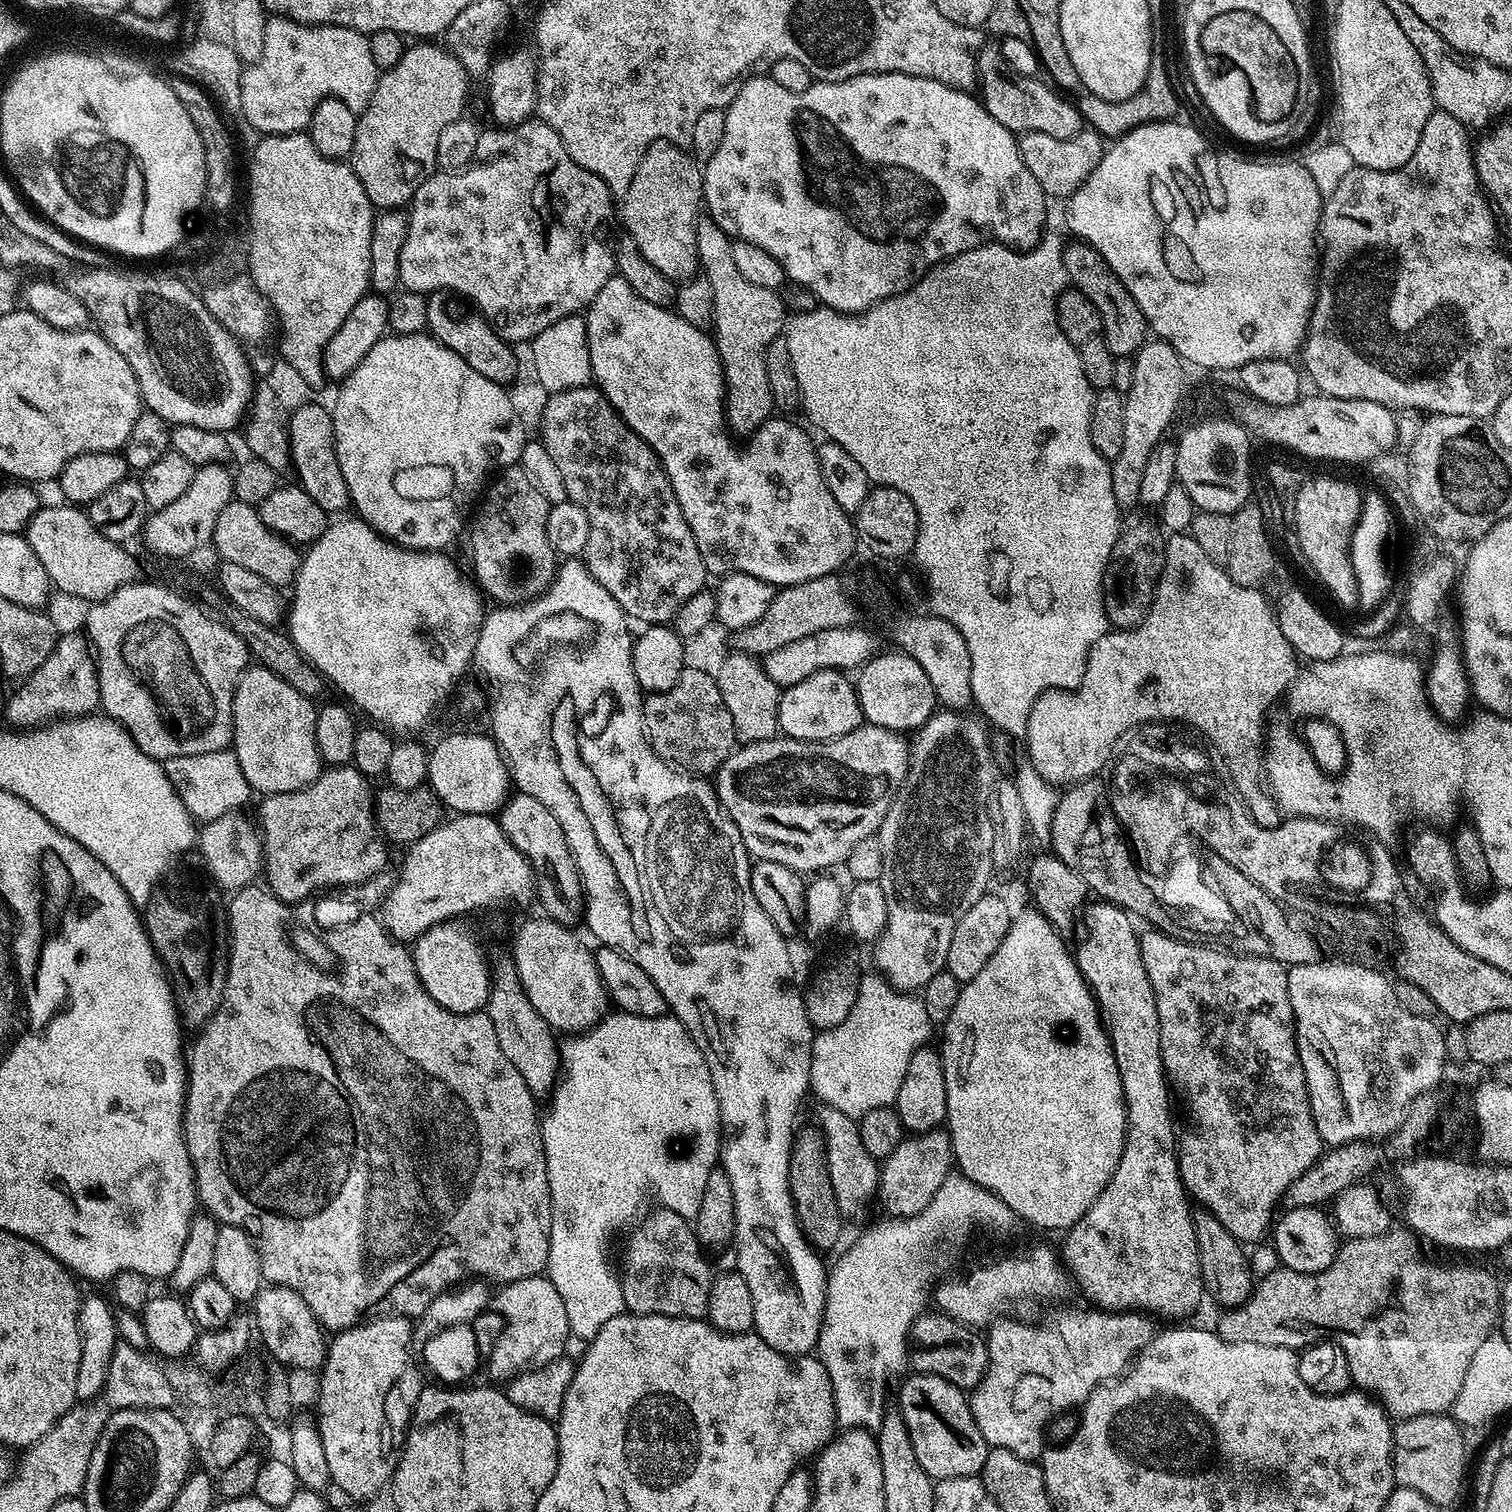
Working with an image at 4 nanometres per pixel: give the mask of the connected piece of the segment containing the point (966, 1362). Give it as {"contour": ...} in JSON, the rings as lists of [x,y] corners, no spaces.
{"contour":[[[921,1314],[912,1323],[911,1339],[916,1339],[921,1348],[912,1356],[911,1371],[925,1376],[946,1378],[946,1382],[965,1390],[978,1387],[988,1369],[988,1345],[985,1337],[946,1315],[928,1315]]]}

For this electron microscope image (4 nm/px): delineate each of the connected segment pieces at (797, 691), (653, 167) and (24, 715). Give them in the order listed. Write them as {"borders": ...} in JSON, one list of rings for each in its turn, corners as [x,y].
{"borders":[[[[815,672],[802,682],[783,689],[778,706],[778,728],[789,740],[837,740],[862,723],[856,685],[843,672]]],[[[655,140],[646,150],[642,162],[638,162],[638,170],[630,182],[630,190],[622,198],[622,204],[627,235],[635,241],[638,250],[642,250],[646,262],[662,270],[662,274],[674,282],[691,280],[697,275],[700,259],[696,249],[696,223],[702,218],[704,174],[701,165],[681,145],[671,144],[669,140]]],[[[61,635],[50,658],[33,676],[19,685],[20,689],[8,700],[4,716],[16,730],[32,730],[61,718],[93,715],[100,708],[100,687],[96,677],[96,662],[89,641],[83,635]]]]}

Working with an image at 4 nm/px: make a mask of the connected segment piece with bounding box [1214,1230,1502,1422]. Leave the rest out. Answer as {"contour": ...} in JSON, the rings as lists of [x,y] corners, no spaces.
{"contour":[[[1396,1231],[1374,1238],[1344,1240],[1336,1249],[1334,1262],[1321,1272],[1302,1274],[1277,1267],[1277,1272],[1253,1287],[1246,1303],[1223,1313],[1224,1317],[1214,1325],[1216,1335],[1231,1344],[1258,1342],[1293,1350],[1303,1350],[1317,1342],[1337,1344],[1346,1354],[1353,1385],[1379,1400],[1397,1421],[1447,1413],[1458,1398],[1458,1390],[1462,1390],[1470,1358],[1478,1354],[1478,1346],[1497,1327],[1502,1284],[1486,1269],[1472,1264],[1431,1264],[1420,1257],[1421,1241],[1415,1232]]]}

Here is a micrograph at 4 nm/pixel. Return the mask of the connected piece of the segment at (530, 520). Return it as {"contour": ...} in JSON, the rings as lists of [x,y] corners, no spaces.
{"contour":[[[518,464],[512,465],[506,469],[503,469],[496,477],[496,482],[489,485],[485,496],[483,497],[482,508],[479,510],[470,530],[470,550],[472,552],[472,568],[474,574],[478,580],[477,585],[479,589],[487,596],[487,594],[496,600],[502,606],[520,606],[532,599],[535,599],[539,595],[543,595],[544,592],[551,587],[551,583],[555,580],[556,570],[558,567],[558,556],[551,548],[549,544],[548,536],[546,534],[547,516],[550,510],[550,503],[548,500],[539,494],[538,490],[531,486],[530,480],[526,477],[526,474],[521,470]]]}

